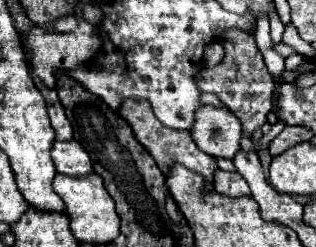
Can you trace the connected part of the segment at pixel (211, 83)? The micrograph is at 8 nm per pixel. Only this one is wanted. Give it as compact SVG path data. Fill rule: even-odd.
M228 29L226 33L222 33L220 41L226 51L224 61L212 69L202 69L194 79L202 91L210 91L218 95L220 101L242 121L244 135L252 137L252 133L266 123L266 115L272 109L270 95L274 89L274 81L270 77L263 55L256 47L256 41L252 35L240 29Z

